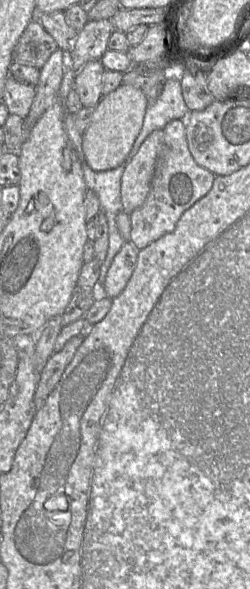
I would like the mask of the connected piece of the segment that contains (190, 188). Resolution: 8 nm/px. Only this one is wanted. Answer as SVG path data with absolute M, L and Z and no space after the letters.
M172 120L163 128L164 138L144 203L129 214L130 242L141 250L175 230L182 214L204 197L212 188L215 176L199 166L189 150L184 120Z

